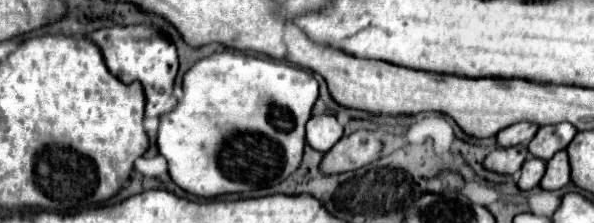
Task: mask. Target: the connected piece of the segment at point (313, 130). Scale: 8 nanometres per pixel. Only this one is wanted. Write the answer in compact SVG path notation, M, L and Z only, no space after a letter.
M324 115L322 119L312 117L306 125L306 141L316 151L330 151L342 139L342 125L336 121L334 115Z

